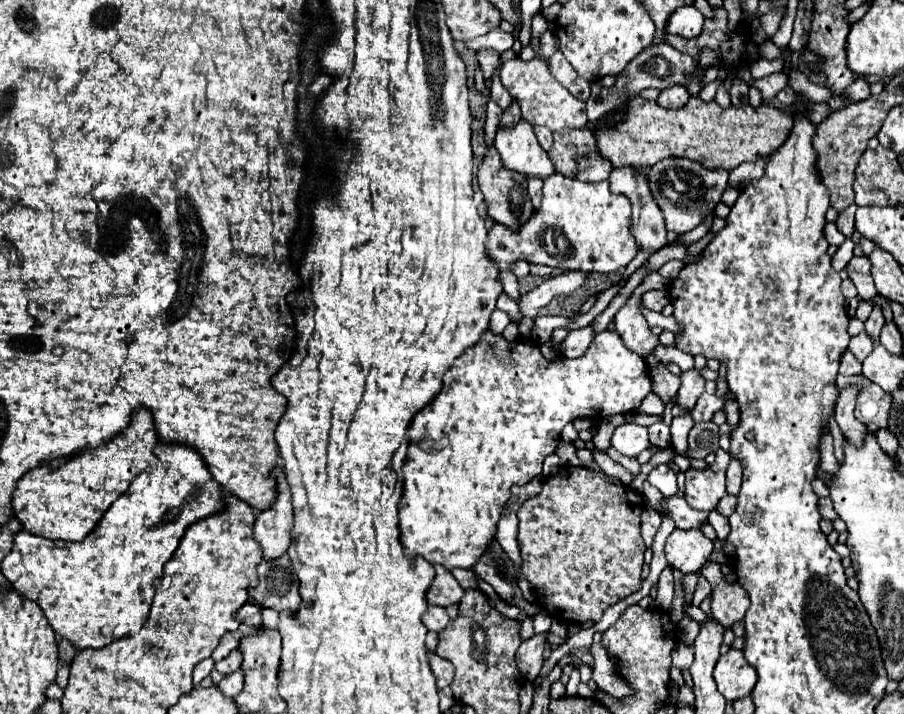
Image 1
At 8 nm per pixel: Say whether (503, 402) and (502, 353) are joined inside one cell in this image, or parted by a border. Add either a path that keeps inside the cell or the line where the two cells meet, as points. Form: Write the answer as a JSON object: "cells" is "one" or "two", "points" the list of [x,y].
{"cells":"one","points":[[514,400]]}

